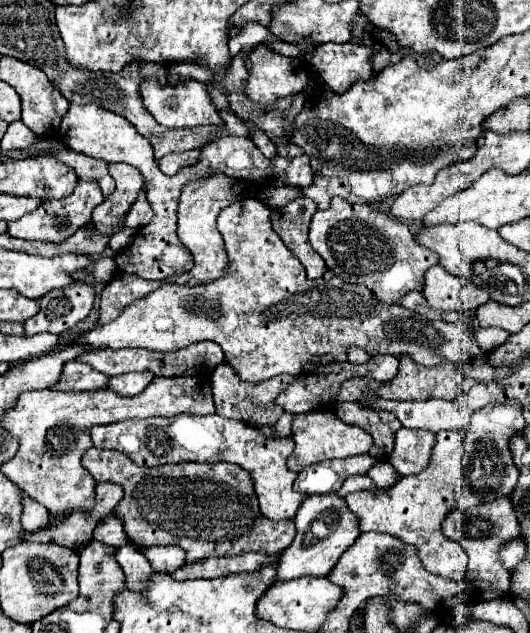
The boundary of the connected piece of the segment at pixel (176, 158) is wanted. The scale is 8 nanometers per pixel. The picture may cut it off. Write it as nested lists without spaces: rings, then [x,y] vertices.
[[[197,149],[193,151],[183,151],[183,153],[169,153],[161,159],[161,171],[165,175],[175,175],[181,167],[189,165],[189,163],[195,163],[197,161]]]

